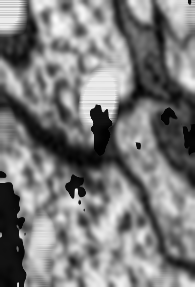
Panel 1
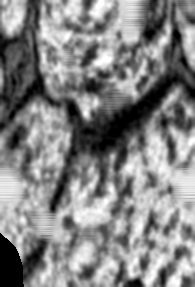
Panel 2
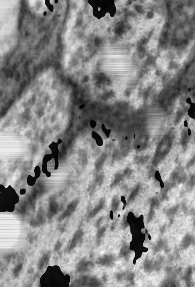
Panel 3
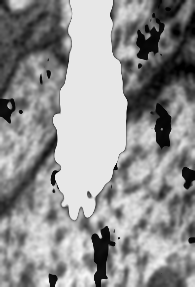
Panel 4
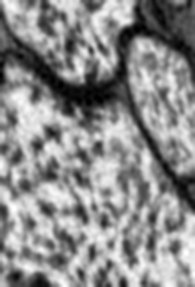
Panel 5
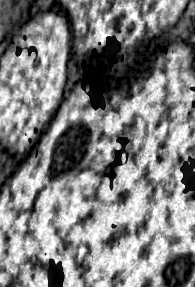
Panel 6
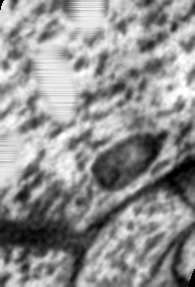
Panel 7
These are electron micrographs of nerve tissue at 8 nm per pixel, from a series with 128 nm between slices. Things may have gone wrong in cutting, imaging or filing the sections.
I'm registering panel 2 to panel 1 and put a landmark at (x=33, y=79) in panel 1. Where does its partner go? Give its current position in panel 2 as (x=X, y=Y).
(x=146, y=64)

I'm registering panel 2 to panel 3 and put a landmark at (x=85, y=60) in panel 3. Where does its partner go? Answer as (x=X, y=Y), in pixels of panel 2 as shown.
(x=61, y=66)

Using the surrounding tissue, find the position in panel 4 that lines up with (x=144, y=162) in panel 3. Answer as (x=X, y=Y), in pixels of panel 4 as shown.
(x=144, y=161)

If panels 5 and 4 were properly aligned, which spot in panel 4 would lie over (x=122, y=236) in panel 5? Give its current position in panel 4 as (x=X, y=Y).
(x=74, y=237)

